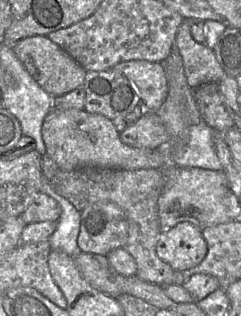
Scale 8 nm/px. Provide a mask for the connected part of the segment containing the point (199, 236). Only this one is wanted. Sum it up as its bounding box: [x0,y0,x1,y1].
[156,222,208,271]

